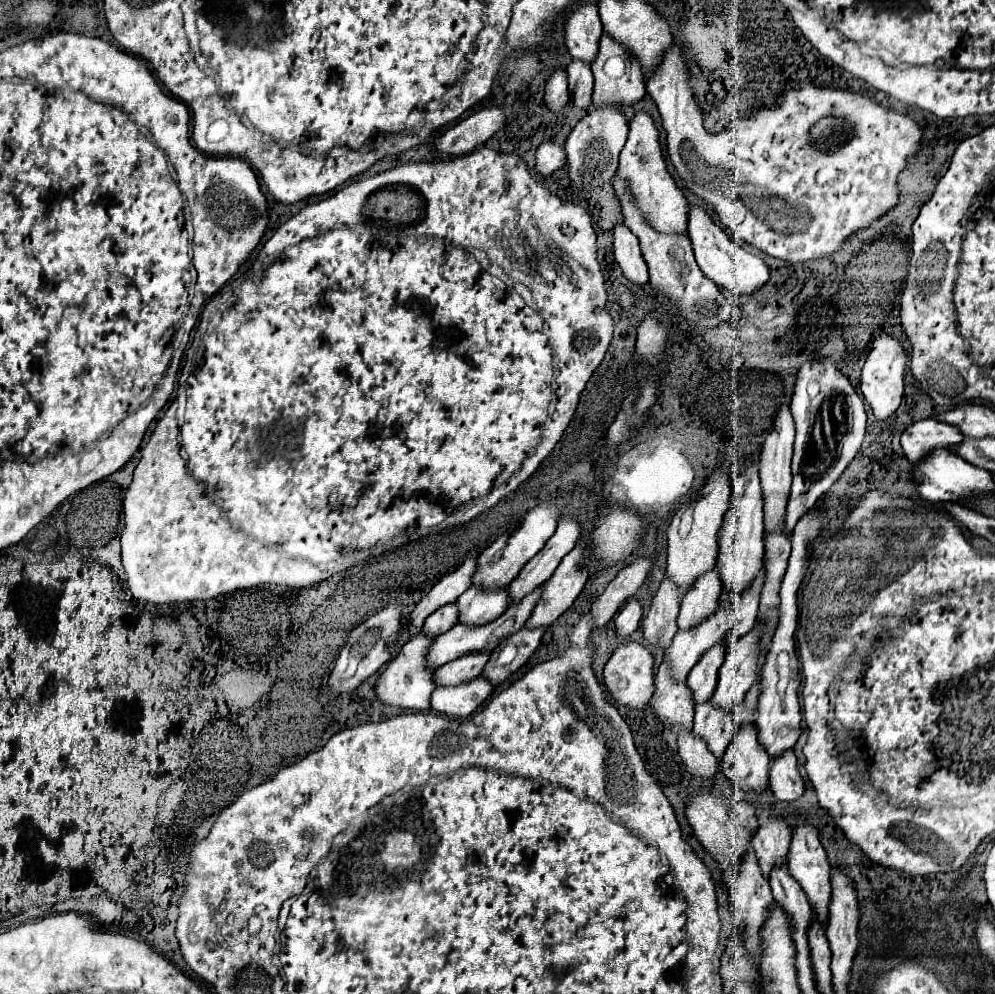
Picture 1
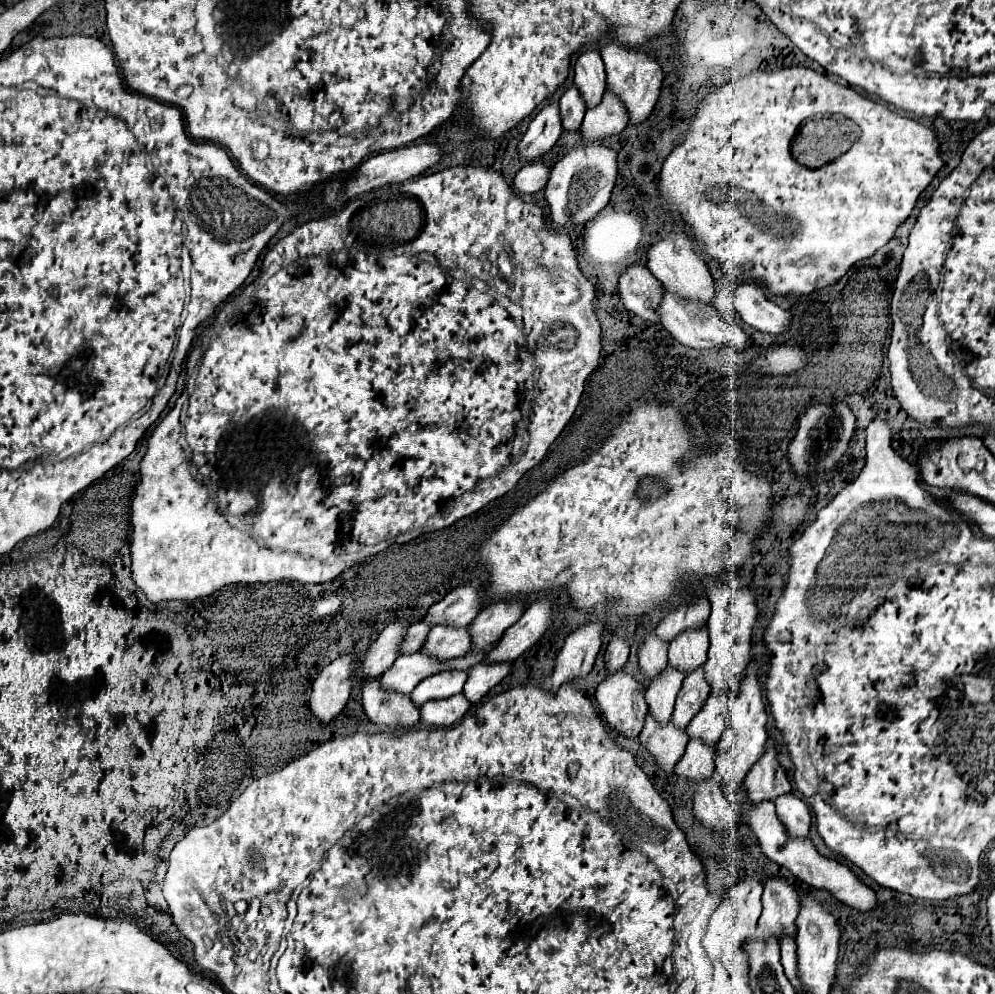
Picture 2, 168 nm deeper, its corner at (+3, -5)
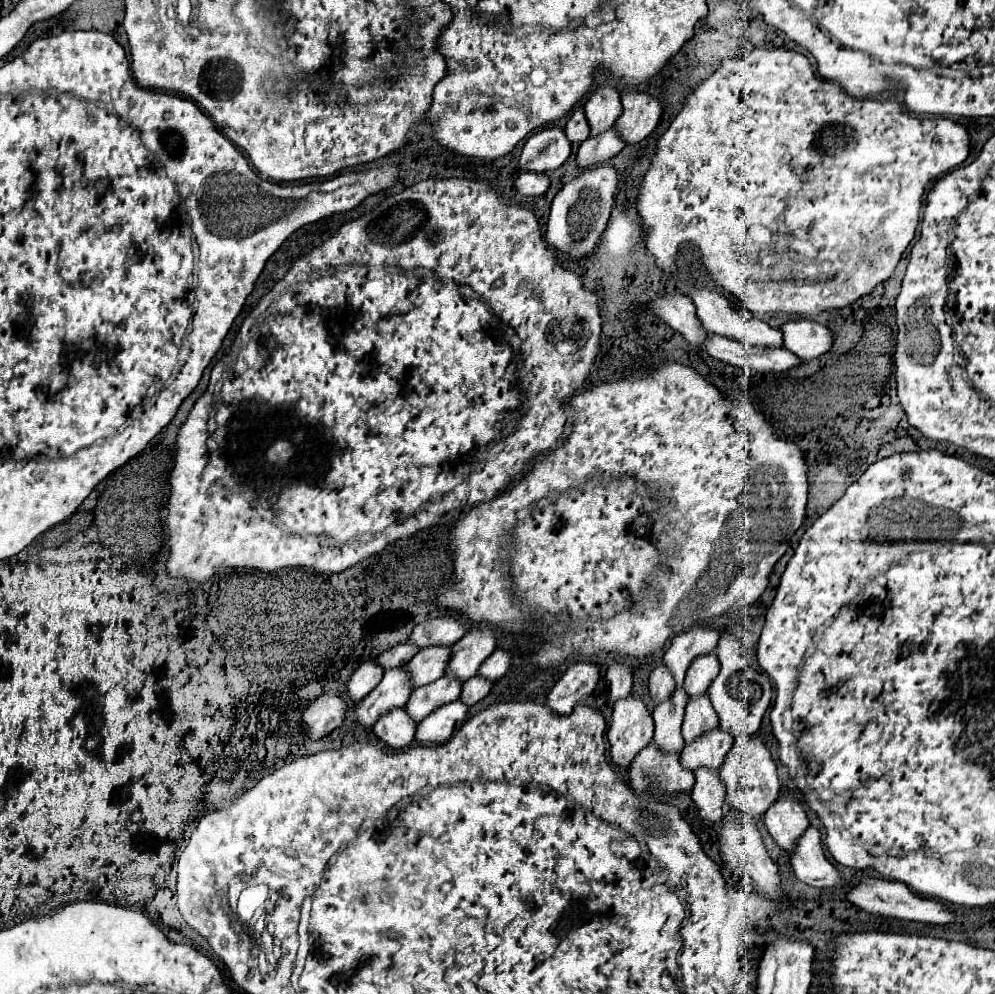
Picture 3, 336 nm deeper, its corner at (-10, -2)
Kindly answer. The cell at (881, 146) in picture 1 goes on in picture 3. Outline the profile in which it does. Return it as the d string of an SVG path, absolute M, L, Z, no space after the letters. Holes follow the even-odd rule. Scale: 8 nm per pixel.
M755 47L753 52L745 52L743 56L723 60L723 64L701 84L697 84L695 90L683 100L681 112L671 122L667 132L663 136L659 136L659 140L657 140L657 152L655 152L651 166L649 166L647 174L643 176L639 190L637 190L639 192L637 194L639 222L641 222L643 230L647 232L645 234L645 248L655 256L655 264L663 272L677 274L677 270L679 270L677 256L679 256L683 244L691 244L691 248L697 250L697 254L699 254L699 270L703 268L701 272L707 274L717 288L737 296L737 300L745 304L745 310L749 310L749 314L765 314L771 318L779 316L779 314L787 314L791 318L807 318L807 316L817 316L825 310L845 308L845 306L853 304L859 296L871 294L875 290L875 286L879 286L881 282L885 282L893 274L893 270L899 264L905 248L913 240L917 224L919 224L921 202L923 202L927 186L933 180L937 180L939 176L947 174L951 168L961 166L965 162L965 158L969 156L971 136L969 136L965 126L961 126L953 120L919 118L915 114L909 114L899 104L893 90L889 92L889 96L881 96L881 98L853 98L839 84L835 84L831 80L823 80L821 76L818 77L811 68L809 58L803 56L801 52L783 50L783 48ZM701 84L703 84L703 88L699 88ZM839 124L844 128L843 130L846 130L848 136L852 137L850 143L855 144L853 148L850 148L850 151L853 155L858 154L858 156L849 156L849 150L845 149L842 154L846 155L839 157L839 151L822 153L815 147L815 138L821 130L830 126L839 126ZM647 190L651 190L651 192L647 192ZM653 196L659 204L651 204ZM859 232L865 232L865 236L859 236ZM855 262L859 268L855 266ZM843 268L855 268L855 270L853 272L841 272ZM822 273L833 274L827 280L823 280L823 284L821 282L793 282L793 280L821 280L822 276L820 275ZM773 280L790 280L791 282L773 282Z

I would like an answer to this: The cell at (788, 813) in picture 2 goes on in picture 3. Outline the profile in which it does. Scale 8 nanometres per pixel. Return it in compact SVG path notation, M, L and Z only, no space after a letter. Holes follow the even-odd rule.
M813 826L799 838L797 850L791 854L791 866L795 876L813 888L835 890L847 886L837 868L827 860L821 846L821 834Z

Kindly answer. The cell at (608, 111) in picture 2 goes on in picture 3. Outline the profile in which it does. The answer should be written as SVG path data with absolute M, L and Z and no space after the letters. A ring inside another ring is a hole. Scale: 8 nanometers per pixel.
M609 128L607 132L599 134L597 138L587 138L579 152L577 152L577 166L579 168L591 168L595 164L603 164L609 158L613 158L615 154L619 154L623 150L623 140L619 140L615 136L615 128Z

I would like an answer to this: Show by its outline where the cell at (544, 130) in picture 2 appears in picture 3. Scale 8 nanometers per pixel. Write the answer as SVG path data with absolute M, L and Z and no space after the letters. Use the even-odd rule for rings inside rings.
M545 128L535 132L523 146L521 166L529 172L549 172L559 168L571 154L571 142L561 128Z

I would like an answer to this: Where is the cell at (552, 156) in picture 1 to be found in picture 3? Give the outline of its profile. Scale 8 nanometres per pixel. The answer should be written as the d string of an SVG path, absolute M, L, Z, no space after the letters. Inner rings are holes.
M523 172L515 180L515 190L523 196L541 196L549 188L549 178L545 174Z

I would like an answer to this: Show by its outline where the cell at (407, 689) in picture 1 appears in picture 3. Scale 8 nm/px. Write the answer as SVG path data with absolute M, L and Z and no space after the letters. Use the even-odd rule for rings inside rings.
M401 708L395 712L387 712L387 716L381 716L377 720L373 732L385 746L389 746L393 750L401 750L413 742L415 728L417 728L417 724L411 722L405 708Z

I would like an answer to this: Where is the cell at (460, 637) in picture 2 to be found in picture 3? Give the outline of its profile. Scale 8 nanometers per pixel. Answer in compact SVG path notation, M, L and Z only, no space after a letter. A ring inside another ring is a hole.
M423 648L419 650L409 662L407 666L407 672L411 676L411 686L413 688L419 688L419 686L425 686L425 684L431 684L433 680L441 678L445 674L445 668L447 668L447 658L449 658L449 648Z

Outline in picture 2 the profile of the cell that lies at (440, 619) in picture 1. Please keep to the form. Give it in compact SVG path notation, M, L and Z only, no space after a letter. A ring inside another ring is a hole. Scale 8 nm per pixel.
M418 621L418 623L410 625L410 631L406 633L406 643L402 643L402 653L420 651L422 645L426 643L430 629L432 629L432 625L428 621Z

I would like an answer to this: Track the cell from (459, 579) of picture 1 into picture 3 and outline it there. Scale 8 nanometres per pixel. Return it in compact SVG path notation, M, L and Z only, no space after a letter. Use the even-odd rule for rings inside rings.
M363 662L351 676L351 680L347 682L347 688L345 688L345 698L353 700L353 702L359 702L361 698L365 698L379 682L381 682L381 676L383 676L383 668L379 668L377 664L373 662Z

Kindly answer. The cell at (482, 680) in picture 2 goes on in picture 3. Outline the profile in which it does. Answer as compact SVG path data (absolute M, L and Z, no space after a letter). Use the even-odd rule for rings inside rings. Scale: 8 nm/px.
M473 676L471 680L467 680L467 682L463 682L463 686L461 686L461 702L463 704L467 704L467 706L473 706L475 702L479 702L481 698L485 698L487 694L489 694L489 690L491 690L491 682L487 682L487 680L483 680L483 678L479 678L479 676Z

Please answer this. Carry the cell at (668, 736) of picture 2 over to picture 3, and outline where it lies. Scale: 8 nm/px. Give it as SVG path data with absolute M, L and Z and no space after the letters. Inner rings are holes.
M655 744L643 748L629 768L629 782L635 792L647 792L655 798L667 798L667 794L691 792L693 772L683 770L679 754L663 754Z

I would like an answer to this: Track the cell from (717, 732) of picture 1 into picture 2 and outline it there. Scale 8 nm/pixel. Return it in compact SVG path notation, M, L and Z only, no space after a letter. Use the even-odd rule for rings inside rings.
M690 739L682 759L676 763L676 773L688 779L706 779L714 773L714 763L716 763L718 749L716 745L708 745L702 739Z

